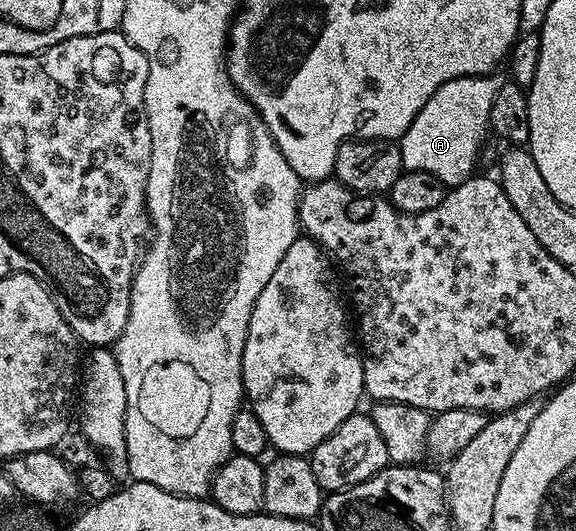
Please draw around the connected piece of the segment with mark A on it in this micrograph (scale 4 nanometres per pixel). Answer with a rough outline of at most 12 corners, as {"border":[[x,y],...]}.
{"border":[[503,78],[445,81],[400,139],[403,170],[475,172]]}

